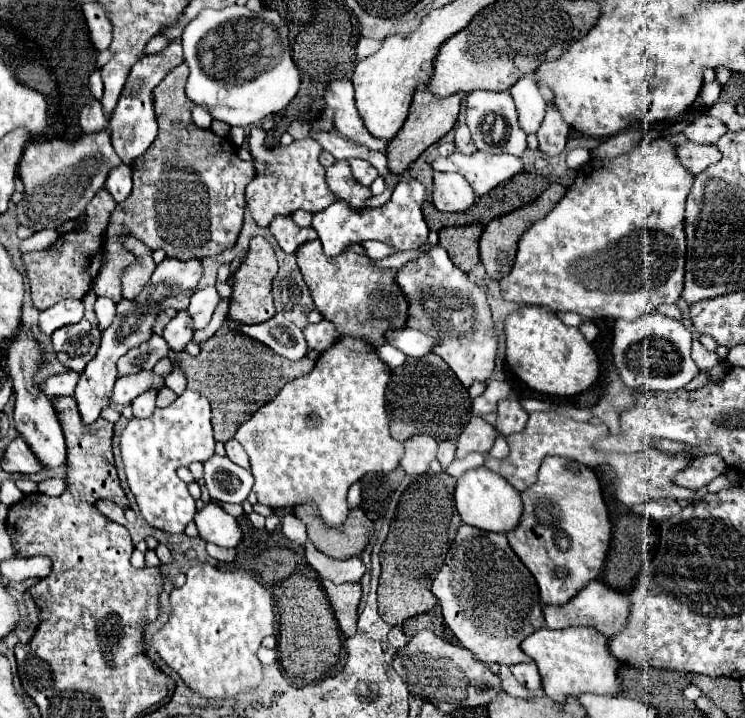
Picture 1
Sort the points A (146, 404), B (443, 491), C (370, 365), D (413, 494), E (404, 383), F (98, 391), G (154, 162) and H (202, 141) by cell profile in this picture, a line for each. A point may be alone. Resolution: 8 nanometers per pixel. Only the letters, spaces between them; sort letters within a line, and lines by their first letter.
A
B D
C
E
F
G H

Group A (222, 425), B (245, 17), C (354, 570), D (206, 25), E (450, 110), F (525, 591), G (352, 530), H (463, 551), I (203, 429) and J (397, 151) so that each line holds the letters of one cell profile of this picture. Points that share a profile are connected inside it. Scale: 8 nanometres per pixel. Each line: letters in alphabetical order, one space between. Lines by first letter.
A
B D
C
E J
F H
G
I

